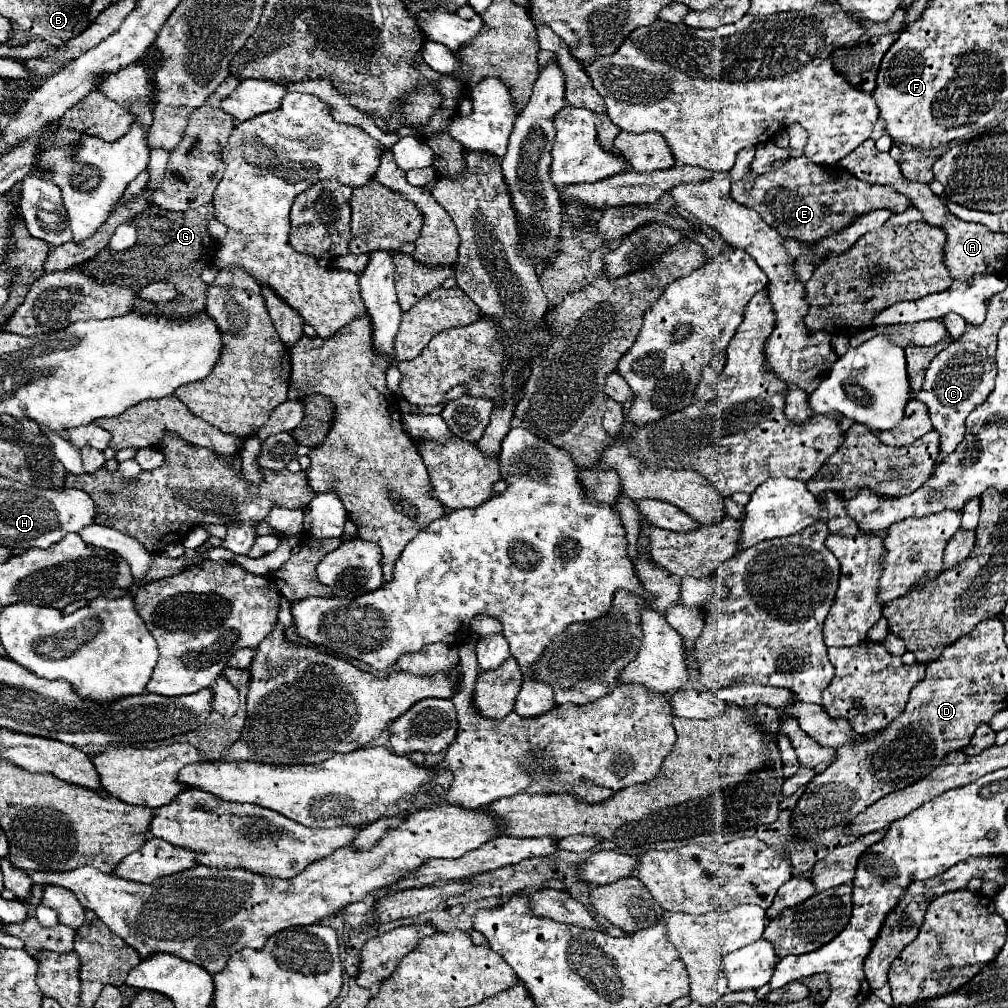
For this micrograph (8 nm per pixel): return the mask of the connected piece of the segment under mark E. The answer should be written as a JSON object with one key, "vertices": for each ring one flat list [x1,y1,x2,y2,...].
{"vertices":[[791,157,785,161,785,165,765,175,753,175,753,169,749,167,739,181,731,183,731,197,749,209,755,209,779,235,805,243,813,243,827,233,849,225,855,215,873,209,891,209,901,213,911,205,905,195,899,195,889,187,859,181,837,165,815,165,807,157]]}

